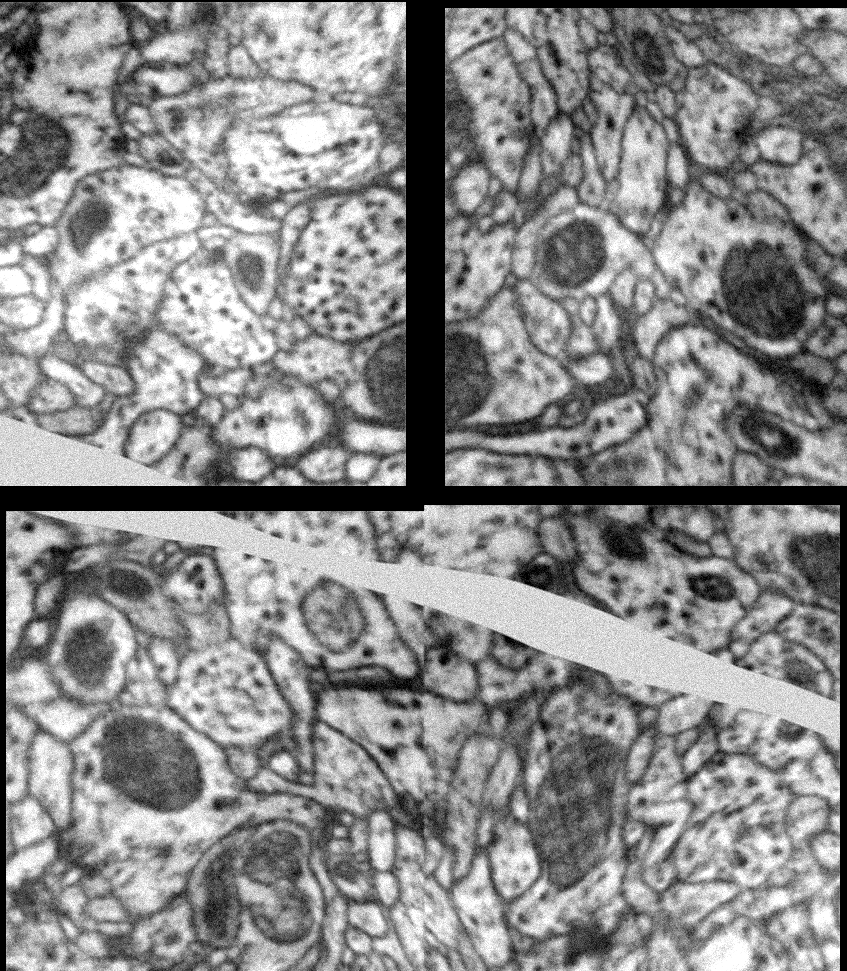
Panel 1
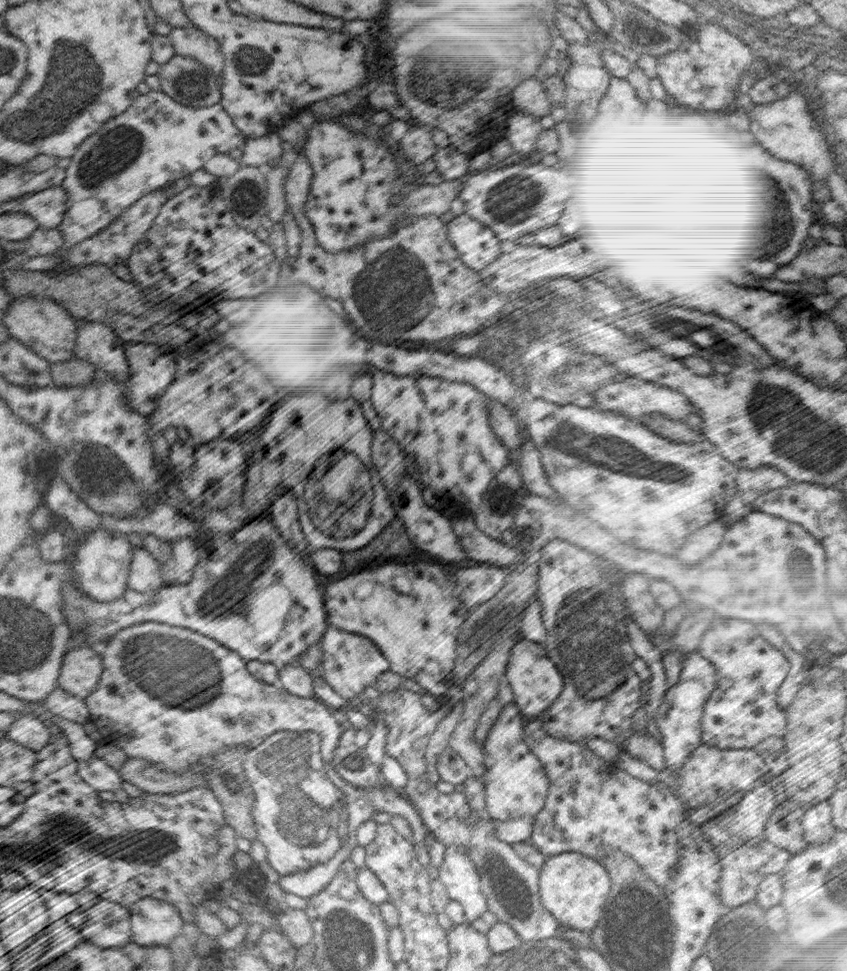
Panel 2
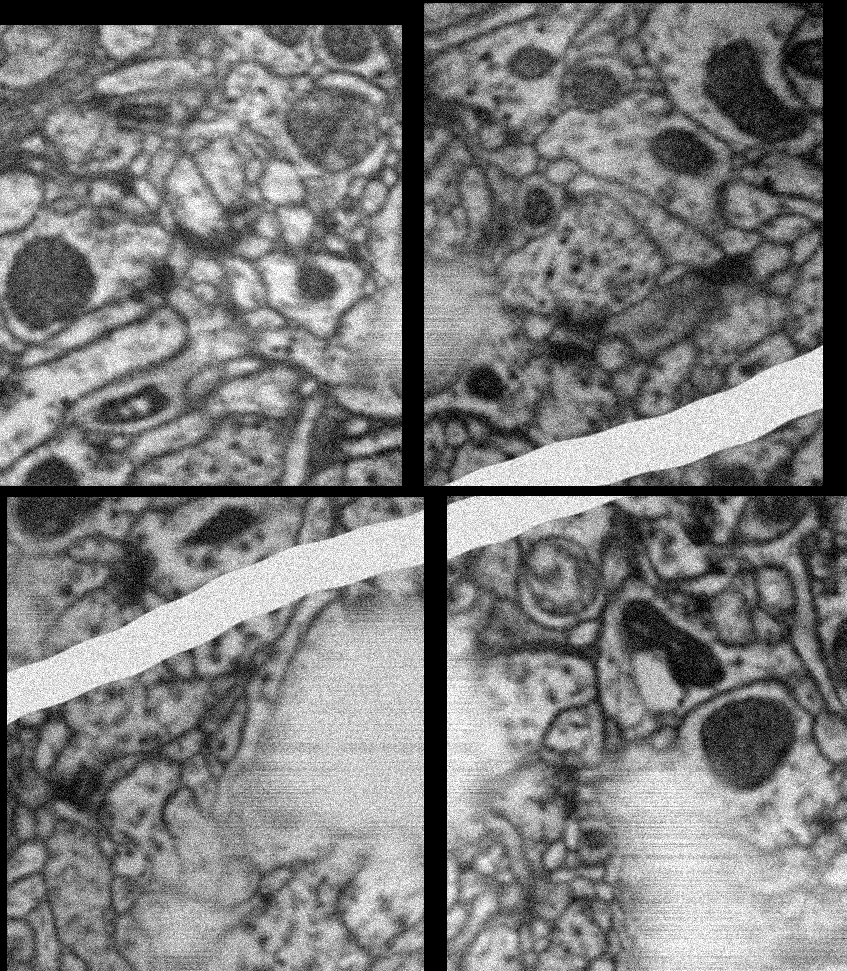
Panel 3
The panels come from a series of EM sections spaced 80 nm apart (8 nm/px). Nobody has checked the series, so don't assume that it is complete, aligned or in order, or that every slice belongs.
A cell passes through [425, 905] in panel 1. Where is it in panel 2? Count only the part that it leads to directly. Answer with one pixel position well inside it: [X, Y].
[450, 767]

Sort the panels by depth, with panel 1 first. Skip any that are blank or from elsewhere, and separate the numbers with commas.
1, 2, 3

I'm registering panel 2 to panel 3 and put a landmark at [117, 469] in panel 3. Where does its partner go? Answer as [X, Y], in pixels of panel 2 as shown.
[699, 391]

